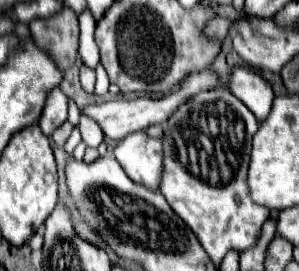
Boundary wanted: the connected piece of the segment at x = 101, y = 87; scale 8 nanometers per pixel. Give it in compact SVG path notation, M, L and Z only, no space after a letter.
M98 65L94 71L96 71L96 89L94 89L94 93L96 95L106 95L108 93L108 85L110 85L106 69L102 65Z

